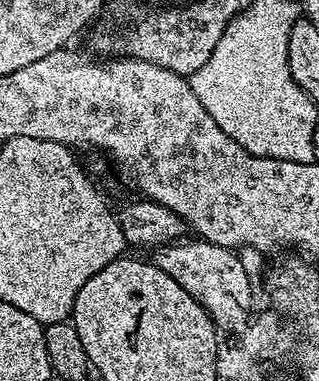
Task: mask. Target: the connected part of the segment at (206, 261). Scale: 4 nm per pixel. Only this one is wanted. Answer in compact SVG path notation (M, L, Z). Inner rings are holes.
M192 239L158 246L152 253L151 263L171 276L192 298L207 311L213 325L225 334L240 335L251 320L251 285L238 254L231 249Z

